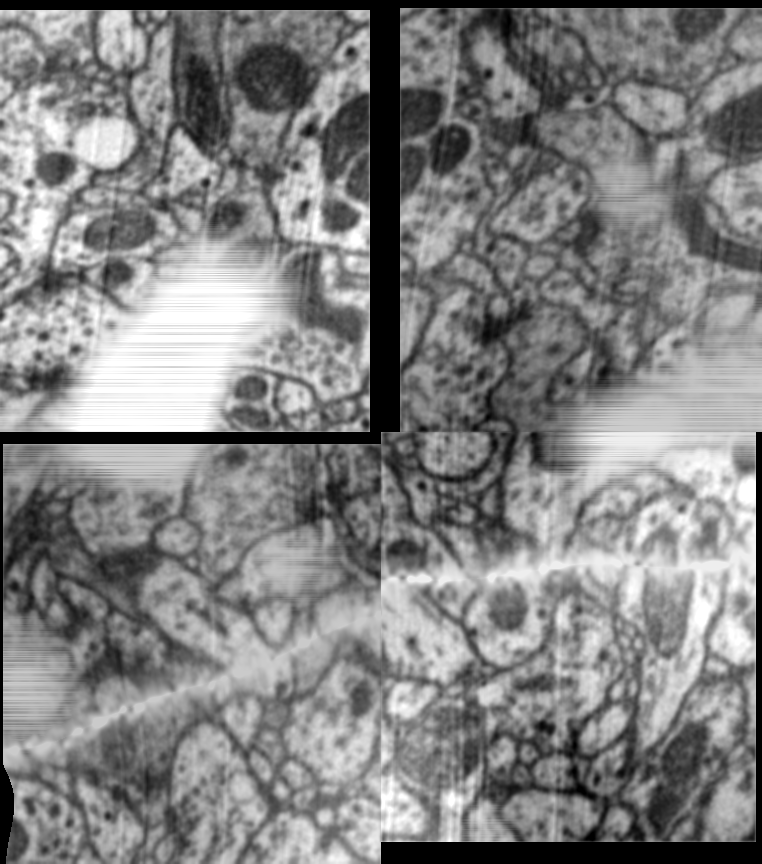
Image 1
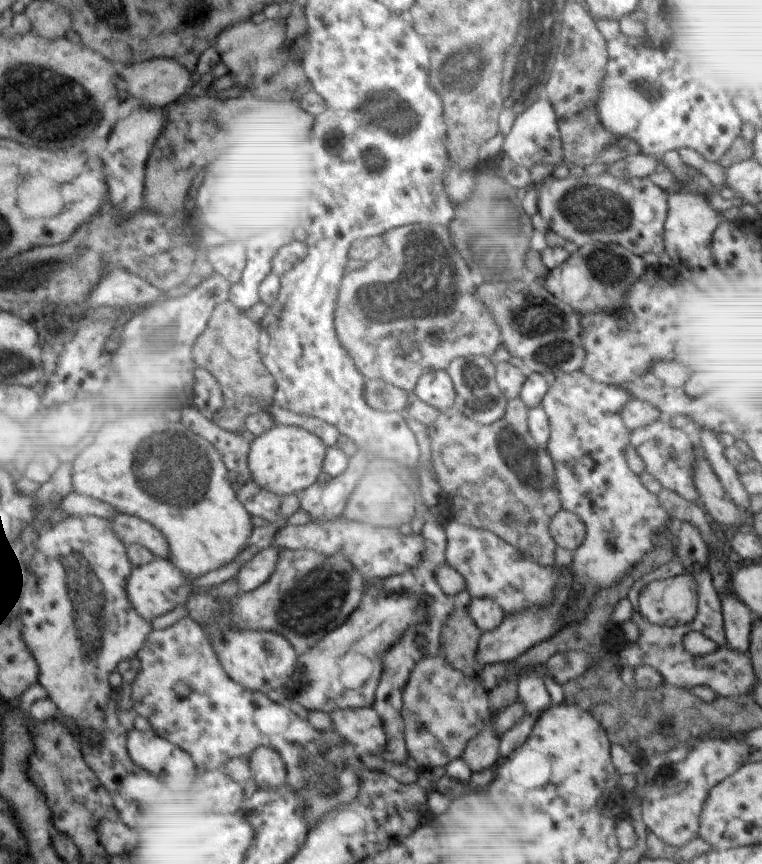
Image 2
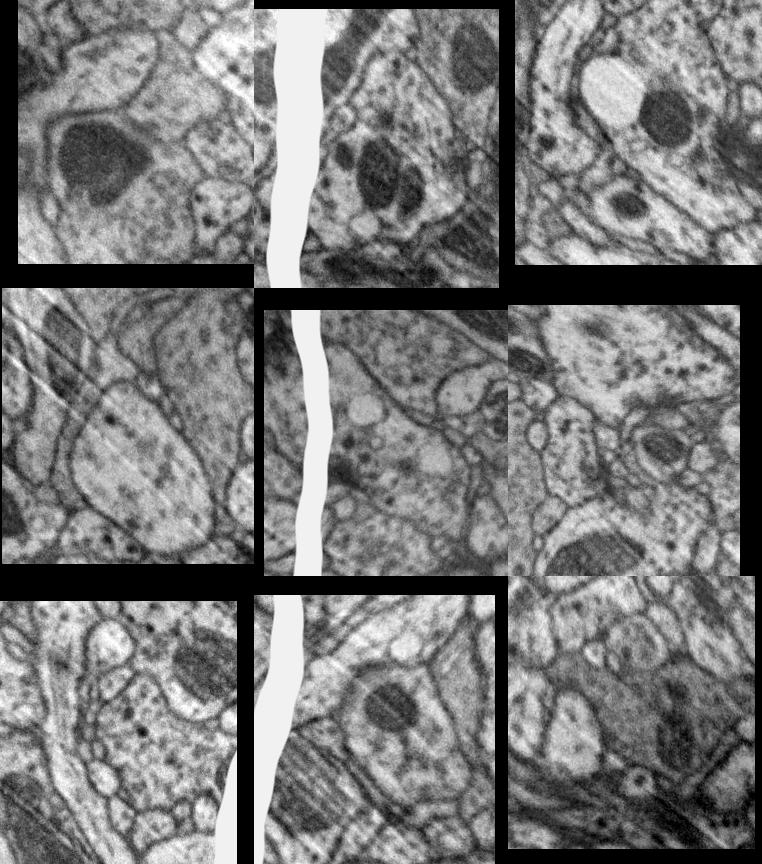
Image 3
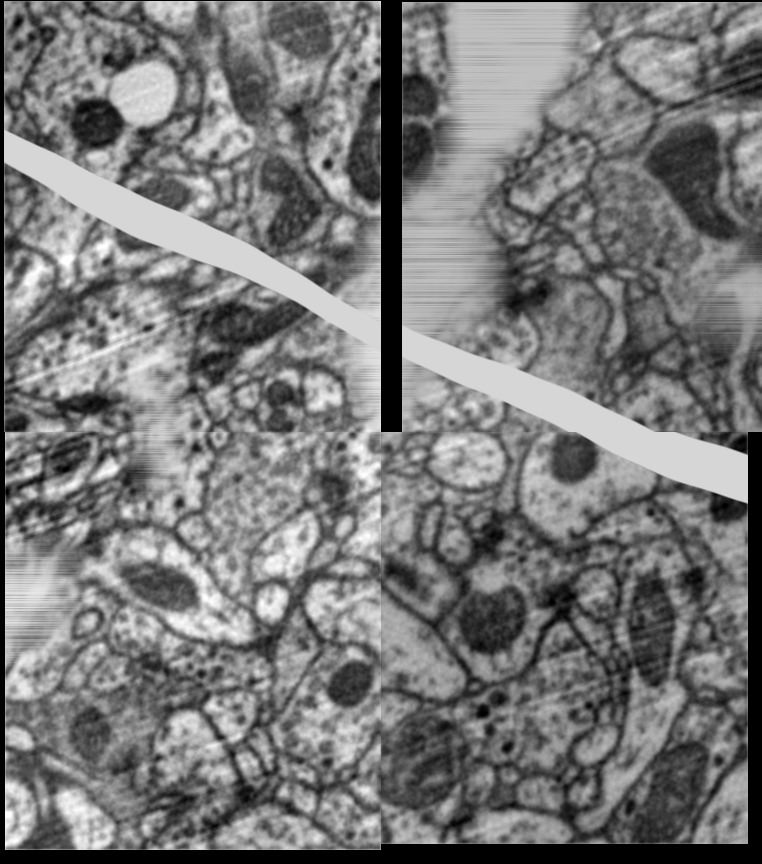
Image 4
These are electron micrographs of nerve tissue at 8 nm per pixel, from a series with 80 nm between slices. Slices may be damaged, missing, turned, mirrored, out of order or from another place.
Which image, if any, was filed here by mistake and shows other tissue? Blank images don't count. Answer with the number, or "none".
none

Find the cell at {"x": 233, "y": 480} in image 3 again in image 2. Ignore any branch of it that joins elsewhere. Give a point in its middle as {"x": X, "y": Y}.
{"x": 284, "y": 460}

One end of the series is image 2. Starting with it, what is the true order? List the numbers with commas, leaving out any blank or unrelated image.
2, 1, 4, 3

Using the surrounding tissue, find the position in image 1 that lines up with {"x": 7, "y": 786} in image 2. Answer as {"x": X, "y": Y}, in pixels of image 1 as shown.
{"x": 739, "y": 758}

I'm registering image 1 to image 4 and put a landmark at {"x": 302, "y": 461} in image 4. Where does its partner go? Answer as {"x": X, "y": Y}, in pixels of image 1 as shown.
{"x": 295, "y": 469}

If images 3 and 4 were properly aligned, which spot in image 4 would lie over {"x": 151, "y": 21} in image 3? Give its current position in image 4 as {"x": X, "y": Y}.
{"x": 629, "y": 24}

